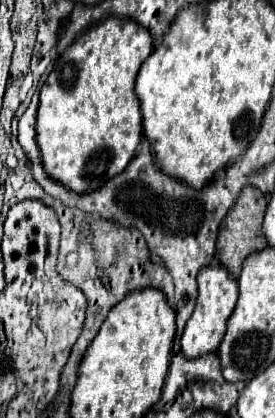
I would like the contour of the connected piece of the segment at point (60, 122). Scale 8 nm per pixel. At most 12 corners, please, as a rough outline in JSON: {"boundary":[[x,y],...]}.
{"boundary":[[110,16],[40,90],[50,178],[84,194],[142,138],[134,80],[152,36]]}

